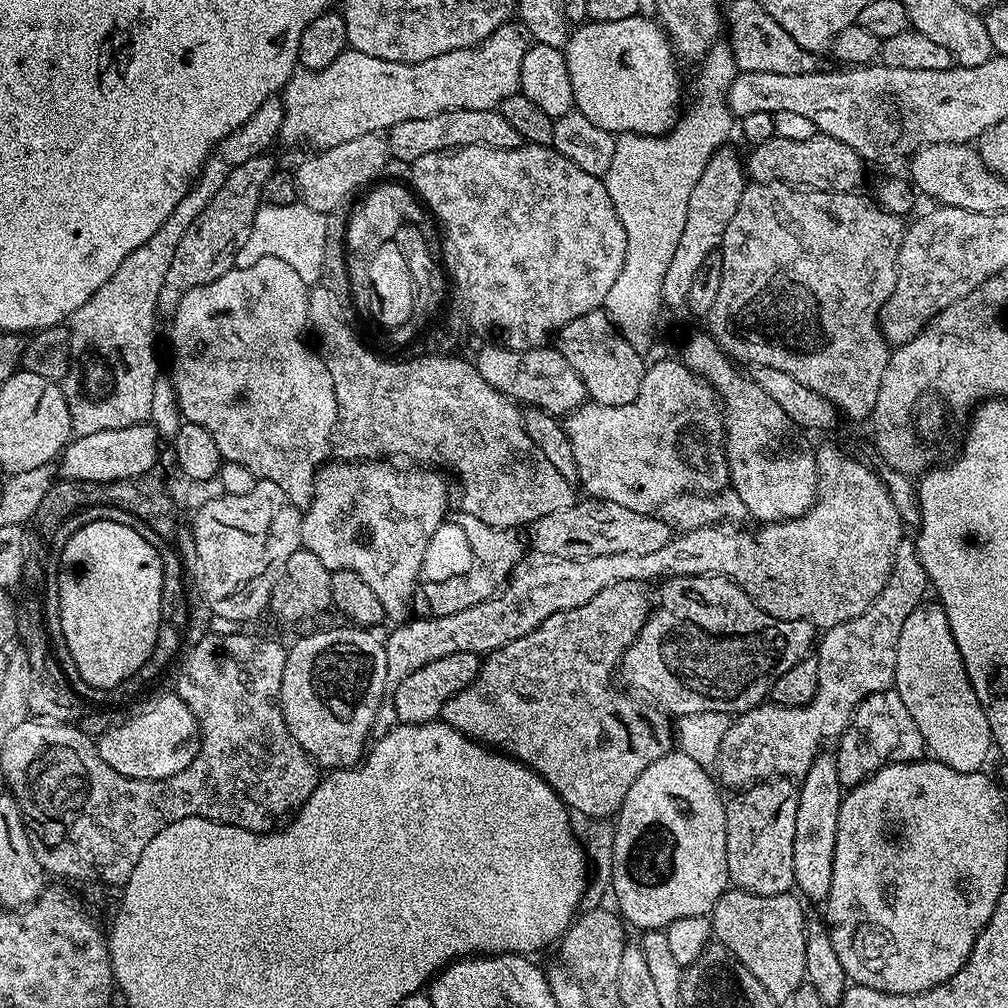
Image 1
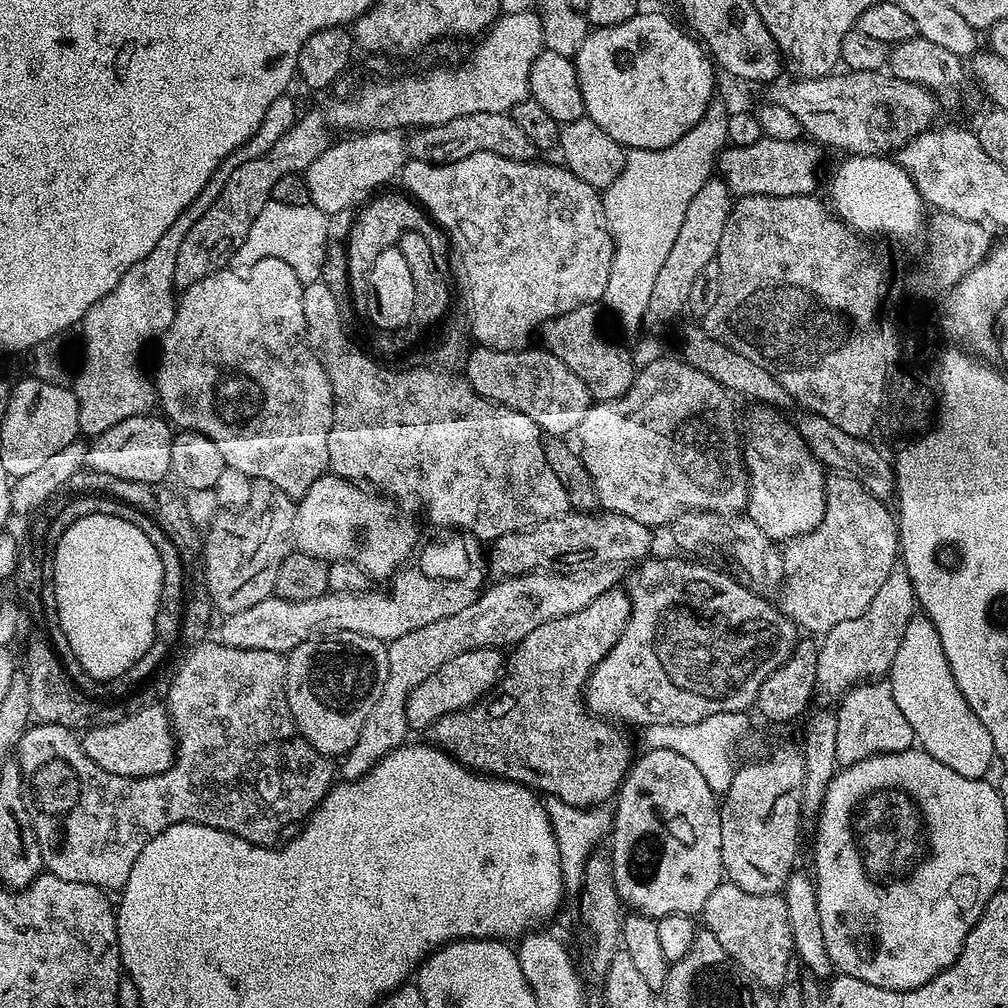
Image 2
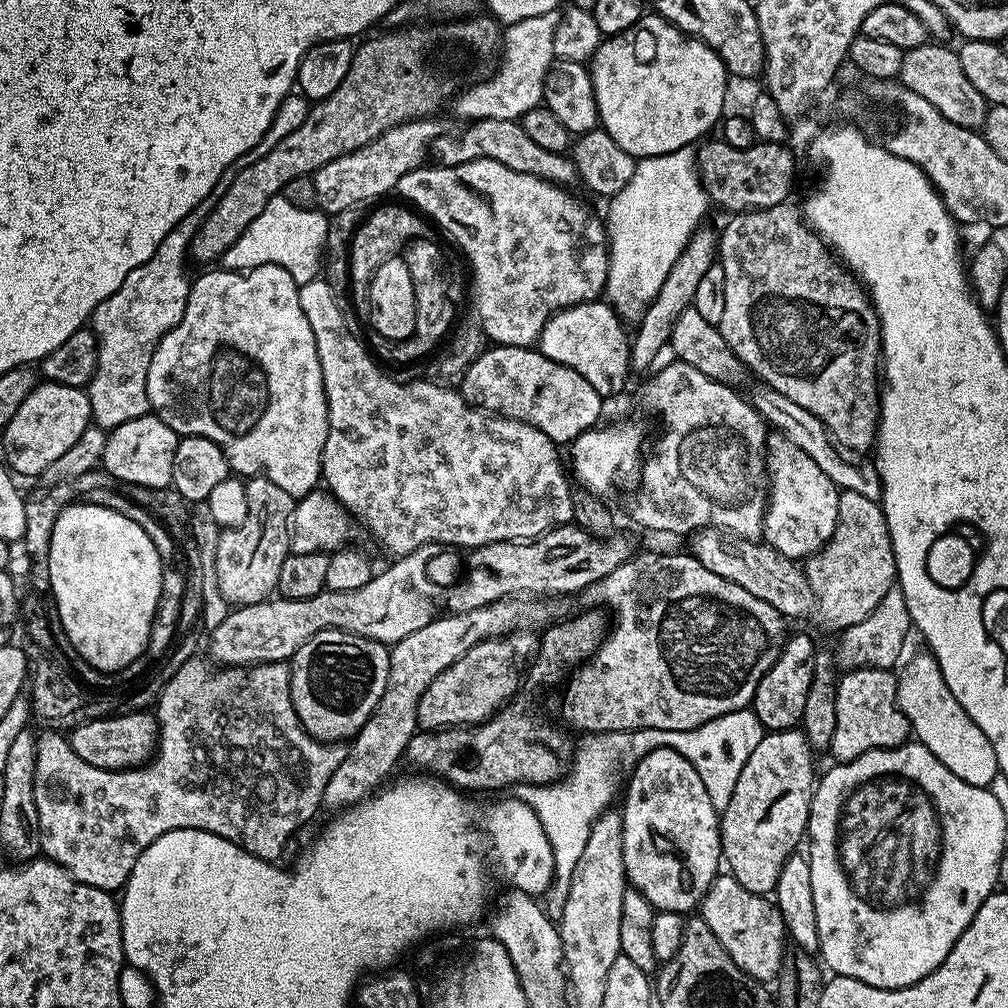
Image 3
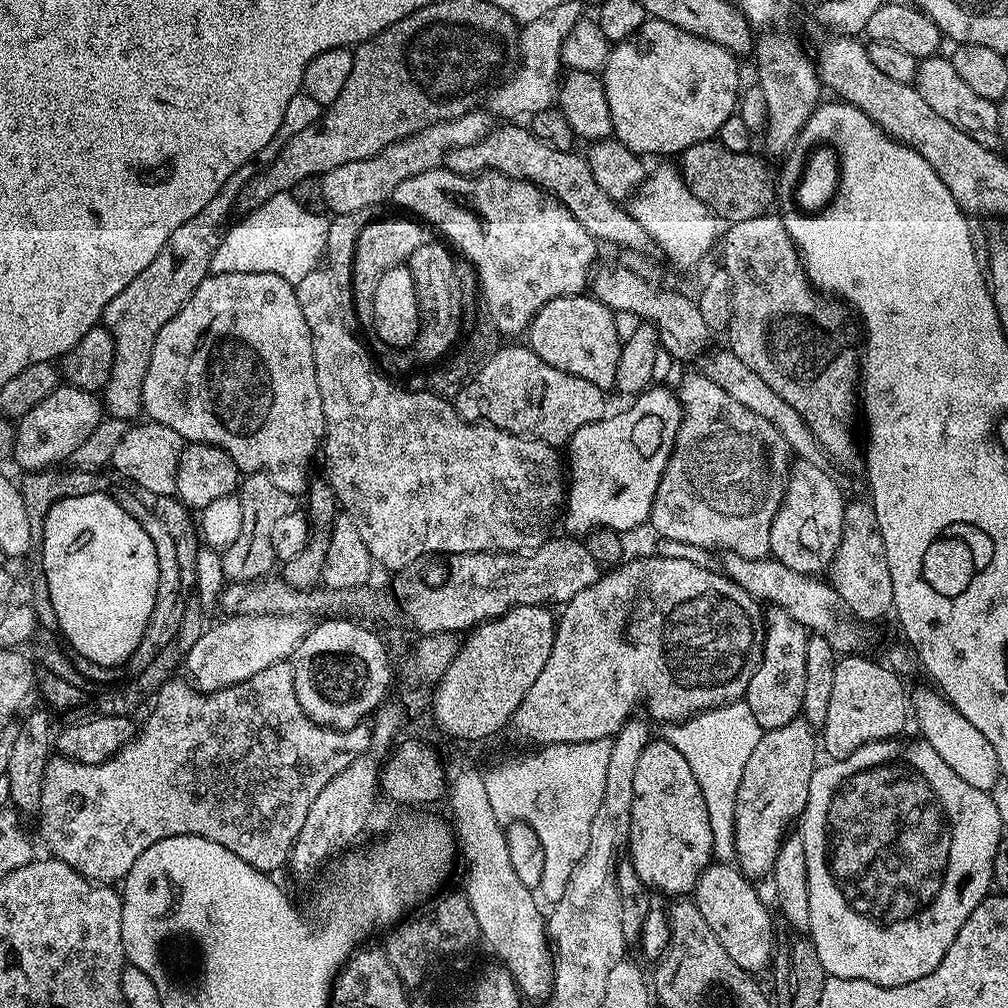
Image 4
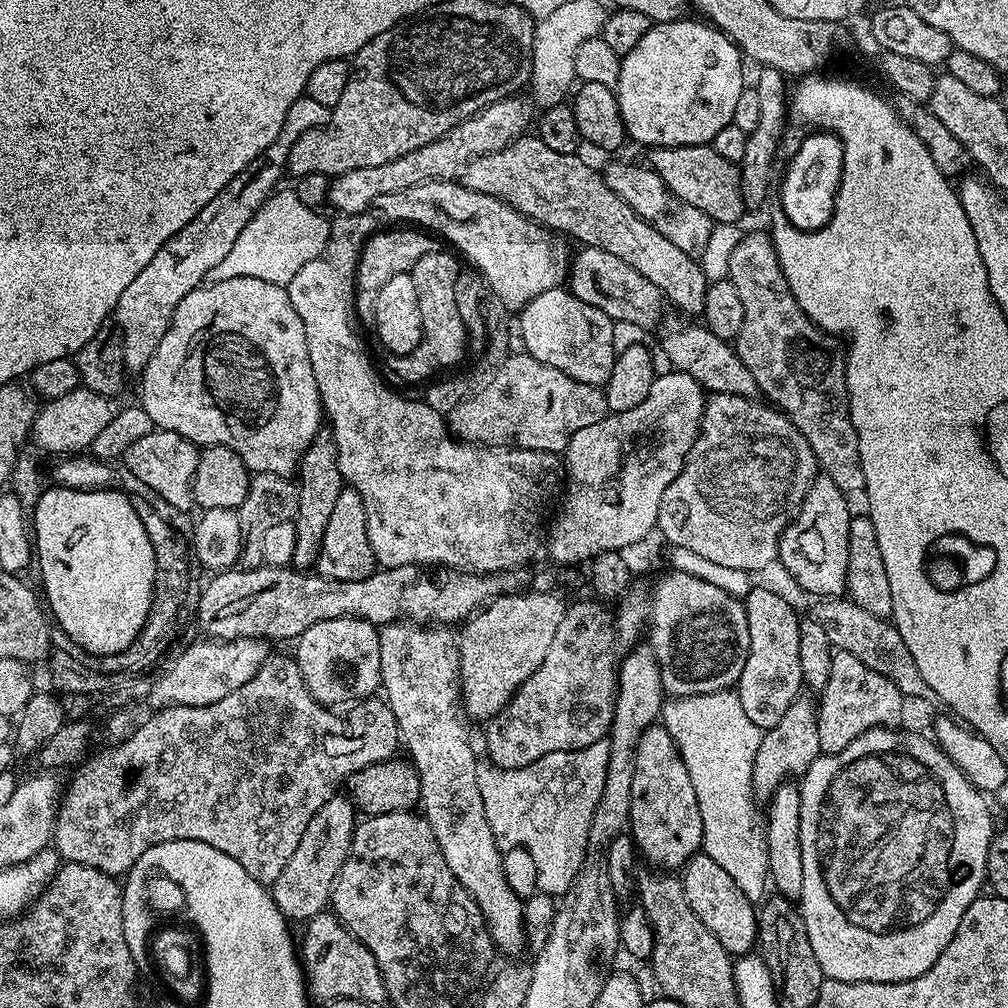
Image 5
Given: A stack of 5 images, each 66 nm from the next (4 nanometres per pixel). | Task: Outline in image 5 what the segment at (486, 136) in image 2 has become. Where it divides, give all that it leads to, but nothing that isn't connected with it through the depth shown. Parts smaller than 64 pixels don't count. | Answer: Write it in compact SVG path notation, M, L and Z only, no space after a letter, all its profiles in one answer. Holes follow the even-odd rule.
M525 134L519 136L512 144L507 144L502 150L491 152L485 156L479 156L469 162L462 173L462 182L470 190L496 196L504 200L509 206L518 209L524 216L536 221L537 224L551 230L553 233L565 232L577 240L577 245L590 248L601 248L606 254L614 254L614 258L622 258L626 266L634 266L642 278L654 282L658 290L664 293L665 301L684 312L703 313L704 303L710 281L704 276L697 257L687 256L653 221L644 220L610 186L606 186L603 175L595 172L586 161L583 155L557 154L550 150L546 142L540 140L539 135Z

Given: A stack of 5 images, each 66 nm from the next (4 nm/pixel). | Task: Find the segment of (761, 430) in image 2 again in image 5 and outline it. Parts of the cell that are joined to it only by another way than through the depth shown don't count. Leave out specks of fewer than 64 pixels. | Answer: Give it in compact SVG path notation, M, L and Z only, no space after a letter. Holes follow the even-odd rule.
M817 475L800 504L800 511L780 535L779 567L784 567L793 582L812 598L840 598L848 587L850 522L854 515L853 509L848 509L848 500L830 477Z

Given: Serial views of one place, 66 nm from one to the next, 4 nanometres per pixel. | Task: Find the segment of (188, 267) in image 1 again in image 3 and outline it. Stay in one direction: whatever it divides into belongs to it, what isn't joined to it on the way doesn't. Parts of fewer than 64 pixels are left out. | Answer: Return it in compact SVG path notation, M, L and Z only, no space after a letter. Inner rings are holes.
M469 14L463 18L444 18L439 22L441 24L416 24L413 28L408 28L405 32L384 32L381 36L369 35L363 41L364 45L357 47L352 53L352 61L350 62L350 71L346 74L346 78L342 78L342 86L338 86L338 90L334 90L334 94L330 94L330 98L325 100L317 100L309 107L306 122L302 122L302 126L298 126L298 130L294 130L294 134L286 134L286 138L282 138L282 142L278 142L278 146L274 146L274 150L270 150L270 154L266 154L262 158L251 161L246 167L239 169L233 175L230 186L223 189L219 193L220 201L217 199L212 206L212 212L200 224L200 229L196 231L196 236L192 240L190 256L193 261L196 260L200 266L208 266L211 260L219 261L223 257L224 252L234 242L238 242L238 238L246 230L246 226L250 226L250 222L254 222L254 218L258 218L258 214L262 214L262 210L266 210L266 202L270 202L278 195L281 195L281 189L284 184L290 182L292 178L298 178L300 175L312 176L322 166L326 166L326 162L334 162L334 158L338 158L342 154L350 154L354 150L358 150L362 146L366 146L370 142L374 142L374 138L378 138L386 130L390 130L394 126L404 124L407 120L422 120L431 117L440 107L443 106L444 100L451 101L461 90L468 87L469 84L477 84L480 80L485 80L487 76L491 76L498 67L498 61L502 56L502 28L499 23L491 15Z

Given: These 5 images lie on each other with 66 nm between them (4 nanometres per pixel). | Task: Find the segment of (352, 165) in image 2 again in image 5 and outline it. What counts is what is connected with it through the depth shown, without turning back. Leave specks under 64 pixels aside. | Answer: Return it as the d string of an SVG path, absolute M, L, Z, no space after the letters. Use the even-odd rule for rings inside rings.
M515 95L494 102L489 108L483 108L463 120L442 138L428 142L426 146L418 146L418 150L410 150L410 154L402 154L402 158L394 158L394 162L366 166L366 170L350 170L335 177L328 186L327 203L336 207L337 213L358 214L369 211L376 200L382 198L382 194L407 190L410 186L418 186L428 180L456 180L474 158L502 150L529 131L528 123L534 120L533 105L523 104L520 99L519 95Z

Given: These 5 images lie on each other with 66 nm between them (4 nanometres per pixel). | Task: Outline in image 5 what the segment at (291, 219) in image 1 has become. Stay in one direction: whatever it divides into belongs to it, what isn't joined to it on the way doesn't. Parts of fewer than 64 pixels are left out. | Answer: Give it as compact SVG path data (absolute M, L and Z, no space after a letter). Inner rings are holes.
M277 190L268 201L246 222L246 230L238 234L230 254L210 270L207 283L226 282L226 278L262 278L262 282L287 285L306 262L319 260L325 255L330 238L330 220L323 211L306 206L295 191Z

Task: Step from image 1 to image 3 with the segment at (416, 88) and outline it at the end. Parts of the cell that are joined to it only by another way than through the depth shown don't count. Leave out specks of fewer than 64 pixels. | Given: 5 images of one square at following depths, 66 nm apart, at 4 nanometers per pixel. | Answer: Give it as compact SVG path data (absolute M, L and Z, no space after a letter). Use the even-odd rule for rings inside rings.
M560 12L537 14L534 18L522 18L520 22L507 25L502 32L502 59L491 76L480 80L477 84L469 84L455 97L456 112L464 122L485 120L486 118L502 118L503 120L519 121L530 110L541 107L544 99L544 79L556 60L554 54L554 34L558 30Z

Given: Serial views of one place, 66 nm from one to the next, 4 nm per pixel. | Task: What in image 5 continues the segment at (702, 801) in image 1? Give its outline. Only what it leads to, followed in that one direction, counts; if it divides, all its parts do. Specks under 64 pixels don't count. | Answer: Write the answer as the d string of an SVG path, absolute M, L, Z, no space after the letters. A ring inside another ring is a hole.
M663 723L651 724L642 738L638 738L638 750L634 762L634 790L630 798L630 835L635 842L639 855L649 860L649 865L660 870L680 870L687 864L691 856L701 851L704 843L702 830L702 814L698 810L698 794L694 794L694 782L690 778L690 770L686 770L686 762L682 762L682 754L664 729Z

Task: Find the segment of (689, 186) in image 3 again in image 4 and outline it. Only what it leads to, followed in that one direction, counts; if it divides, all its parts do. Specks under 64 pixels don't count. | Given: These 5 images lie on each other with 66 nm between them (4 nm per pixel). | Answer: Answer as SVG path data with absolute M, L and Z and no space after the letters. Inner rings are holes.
M675 167L656 168L653 172L651 169L644 183L636 189L630 201L630 211L638 226L646 230L649 241L657 244L680 268L694 267L715 244L717 247L722 232L718 217L702 201L694 198Z

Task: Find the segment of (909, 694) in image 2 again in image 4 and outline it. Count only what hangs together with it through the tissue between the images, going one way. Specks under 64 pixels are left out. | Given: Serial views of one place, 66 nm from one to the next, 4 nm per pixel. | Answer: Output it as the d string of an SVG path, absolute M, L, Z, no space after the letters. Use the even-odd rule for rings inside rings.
M929 689L920 690L912 696L912 714L914 722L916 720L918 724L921 739L933 746L934 750L938 751L938 756L964 782L987 792L993 791L992 788L1001 779L998 754L995 753L993 746L980 731L966 721L966 718L962 718L961 712L945 700L941 693Z

